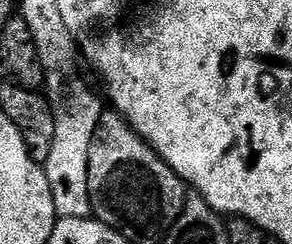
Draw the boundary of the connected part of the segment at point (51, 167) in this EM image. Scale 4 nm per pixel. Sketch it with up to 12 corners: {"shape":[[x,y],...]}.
{"shape":[[76,88],[42,160],[57,217],[93,215],[90,146],[105,105]]}

